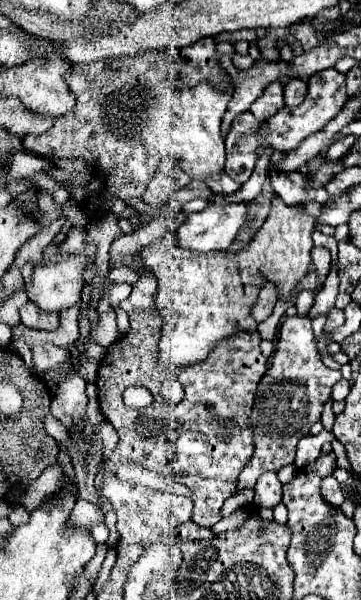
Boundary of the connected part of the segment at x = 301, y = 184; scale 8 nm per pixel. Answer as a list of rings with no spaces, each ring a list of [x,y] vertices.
[[[272,171],[272,187],[276,195],[288,205],[304,205],[312,201],[324,204],[329,198],[324,187],[317,189],[308,187],[306,175],[298,171],[288,175],[276,175],[276,171]]]

